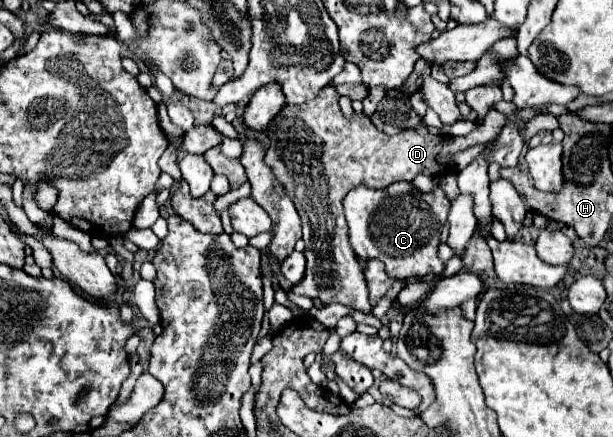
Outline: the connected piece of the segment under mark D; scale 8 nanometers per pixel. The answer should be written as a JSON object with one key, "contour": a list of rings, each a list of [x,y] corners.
{"contour":[[[327,85],[305,105],[285,105],[267,127],[269,147],[265,163],[269,163],[273,175],[285,187],[285,193],[293,201],[303,225],[307,267],[305,277],[293,285],[291,291],[305,297],[311,297],[311,291],[319,291],[317,297],[323,305],[337,301],[351,309],[371,313],[363,269],[357,263],[347,237],[347,223],[341,205],[343,197],[355,187],[385,189],[397,181],[411,183],[417,175],[443,177],[451,167],[449,159],[455,153],[495,139],[507,119],[493,109],[485,121],[465,137],[433,135],[421,125],[385,137],[385,133],[379,133],[363,113],[345,119],[337,101],[339,93],[333,85]]]}

